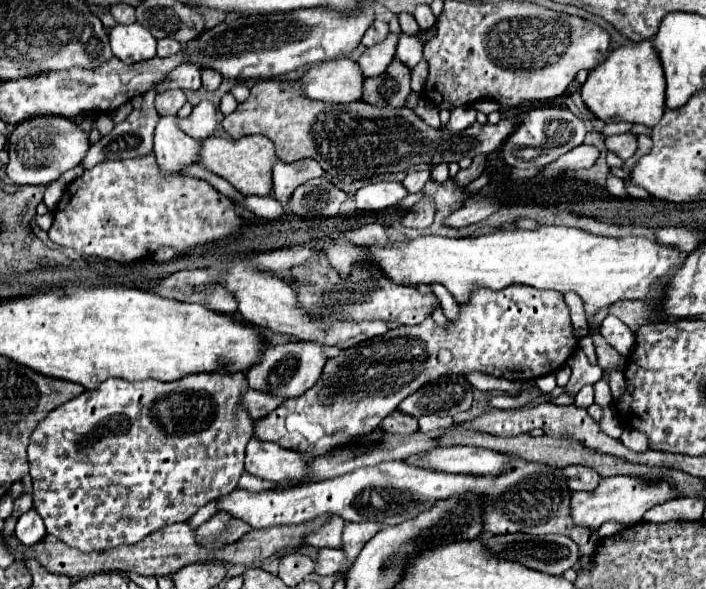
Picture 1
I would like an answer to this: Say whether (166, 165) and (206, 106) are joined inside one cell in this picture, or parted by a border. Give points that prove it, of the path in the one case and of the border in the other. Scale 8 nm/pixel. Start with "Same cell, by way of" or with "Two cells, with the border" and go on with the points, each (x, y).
Two cells, with the border (181, 119), (178, 122), (180, 128), (186, 134), (188, 134), (188, 136), (197, 139)

